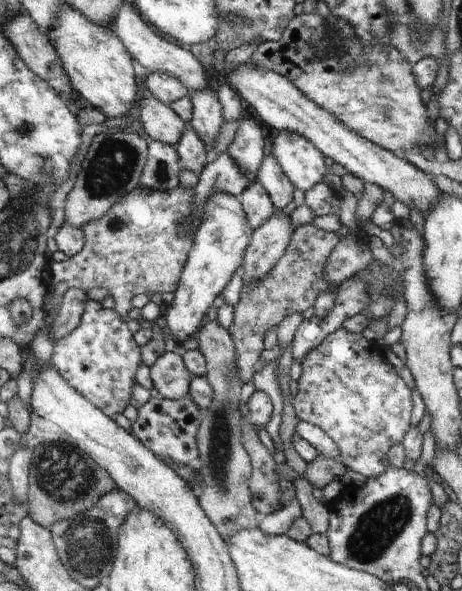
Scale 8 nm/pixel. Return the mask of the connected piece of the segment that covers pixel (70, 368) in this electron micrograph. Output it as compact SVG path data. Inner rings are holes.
M90 299L81 321L81 326L66 339L54 339L56 345L52 365L94 407L100 408L110 419L114 419L131 405L136 371L143 362L142 347L138 345L135 333L128 329L127 321L120 317L116 308L106 309L101 302Z

